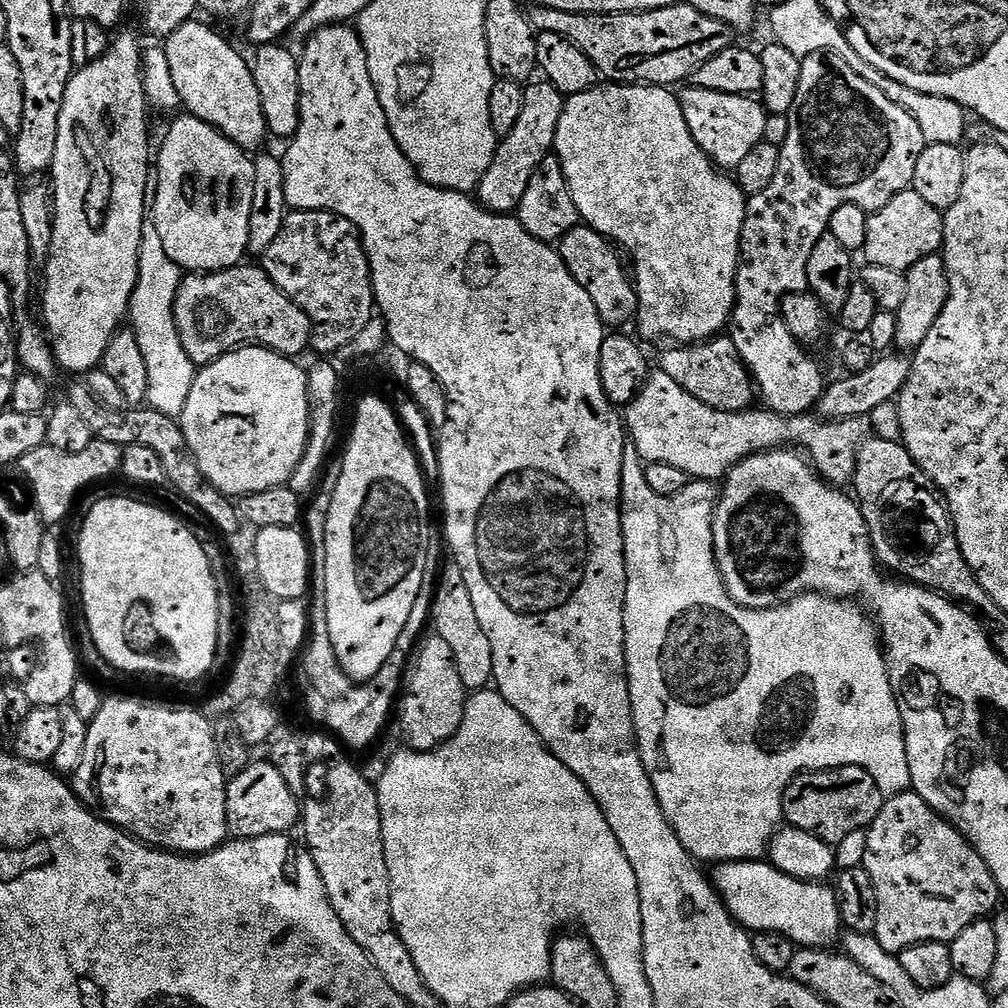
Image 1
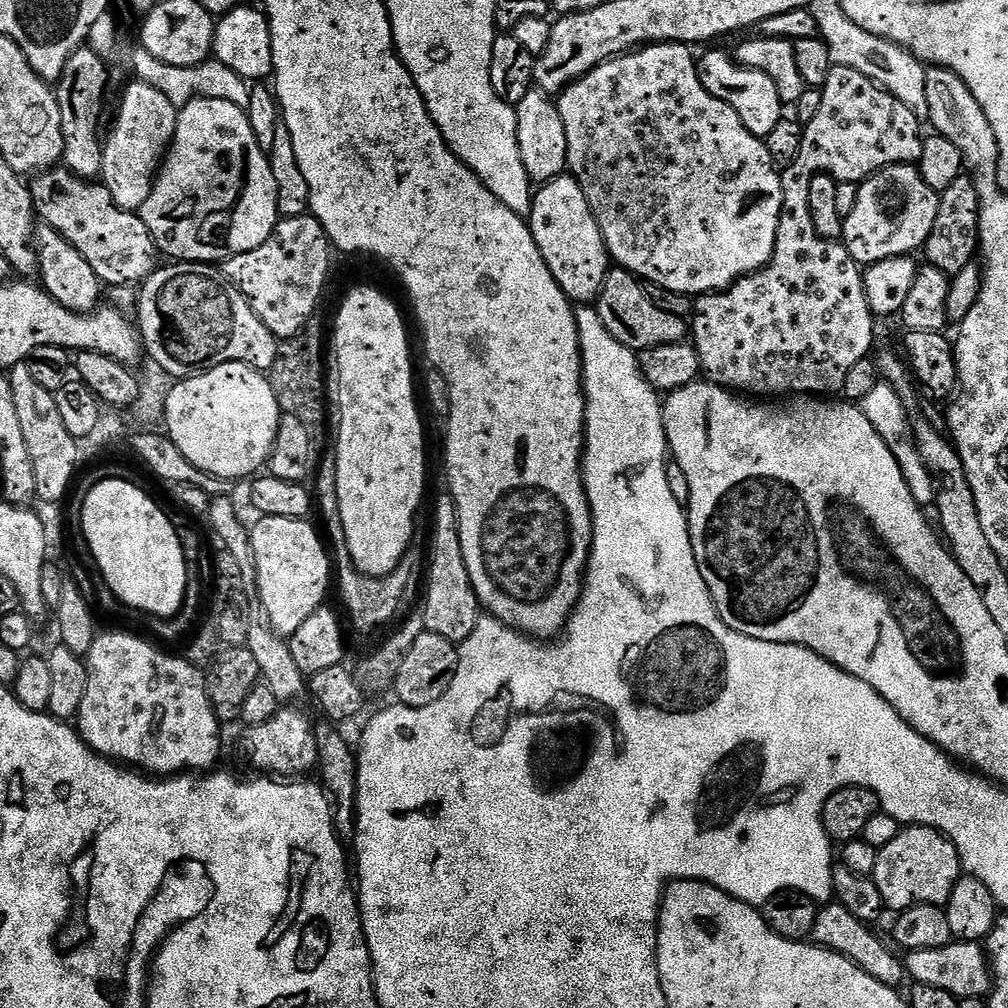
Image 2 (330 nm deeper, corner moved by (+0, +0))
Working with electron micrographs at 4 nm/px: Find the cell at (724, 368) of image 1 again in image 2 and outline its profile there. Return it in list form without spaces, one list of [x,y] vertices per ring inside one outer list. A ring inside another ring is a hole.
[[[619,266],[609,267],[606,282],[602,284],[600,296],[595,300],[594,307],[602,322],[606,322],[606,330],[610,330],[610,334],[614,334],[614,338],[618,338],[622,346],[632,349],[637,354],[644,348],[683,344],[690,332],[690,324],[685,317],[658,310],[658,306],[650,302],[641,281]]]

